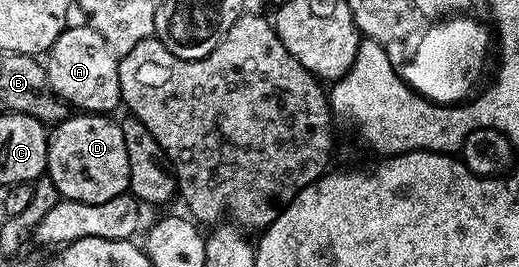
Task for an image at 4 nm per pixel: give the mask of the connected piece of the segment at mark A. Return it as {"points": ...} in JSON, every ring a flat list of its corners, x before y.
{"points":[[82,22,68,26,56,38,44,60,46,83,51,92,62,97,67,105,74,104,82,114,110,114,114,107,122,104,122,91,118,77,119,57,104,42,104,38,91,28,89,23]]}

